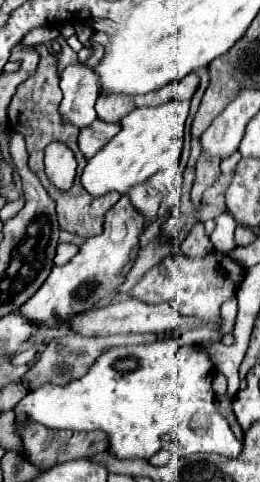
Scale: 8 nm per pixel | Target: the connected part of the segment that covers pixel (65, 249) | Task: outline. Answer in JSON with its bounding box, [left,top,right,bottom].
[54,243,79,266]

